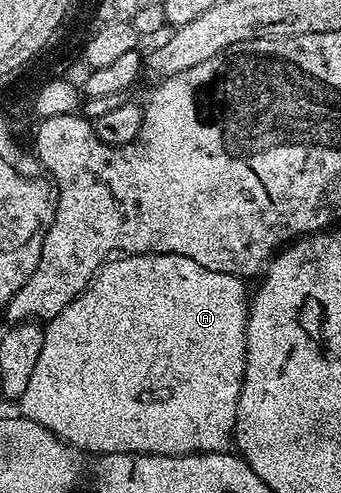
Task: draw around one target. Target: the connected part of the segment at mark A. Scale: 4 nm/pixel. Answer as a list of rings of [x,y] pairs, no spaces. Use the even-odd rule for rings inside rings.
[[[136,253],[108,260],[92,277],[85,292],[73,299],[65,311],[46,322],[41,356],[37,358],[37,367],[33,367],[33,376],[29,378],[29,387],[25,387],[25,395],[17,399],[18,412],[87,453],[156,453],[179,457],[183,453],[228,452],[235,440],[235,416],[247,354],[249,289],[247,293],[243,285],[246,284],[240,278],[221,271],[209,271],[209,267],[201,267],[201,263],[193,263],[193,259],[180,253]]]

